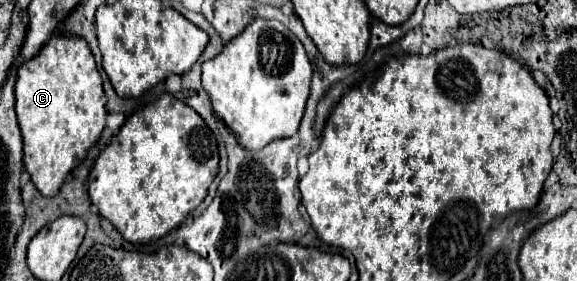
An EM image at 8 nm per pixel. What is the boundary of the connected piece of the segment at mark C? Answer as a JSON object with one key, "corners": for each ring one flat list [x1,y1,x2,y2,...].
{"corners":[[52,35,40,53,18,67,16,113,24,137,24,167,44,197,54,197,64,179,94,147,106,125,106,95,94,55,84,39]]}

